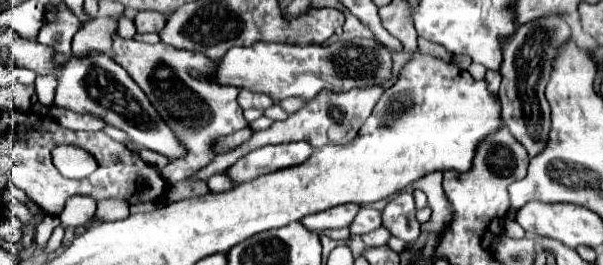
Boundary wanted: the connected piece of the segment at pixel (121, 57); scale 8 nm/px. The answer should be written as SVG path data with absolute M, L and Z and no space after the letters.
M114 33L114 61L122 65L128 75L138 83L138 87L148 95L150 103L156 111L164 117L164 121L174 129L178 139L186 145L188 155L184 159L170 161L160 175L166 179L168 185L182 181L194 173L198 173L208 161L212 161L210 147L226 135L232 135L238 129L248 127L242 109L236 101L238 89L230 85L220 85L206 79L194 79L188 75L188 67L216 67L216 61L206 59L206 55L194 55L194 51L182 51L170 47L166 43L138 43L134 39L122 39Z

